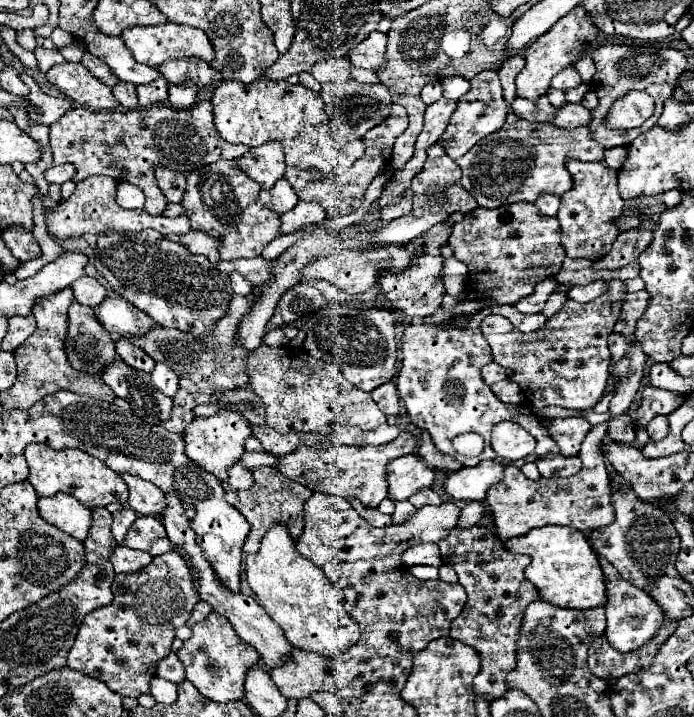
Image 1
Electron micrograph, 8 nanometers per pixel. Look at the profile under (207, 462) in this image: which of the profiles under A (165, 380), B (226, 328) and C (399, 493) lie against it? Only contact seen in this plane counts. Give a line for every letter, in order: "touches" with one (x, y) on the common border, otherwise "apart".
A: apart
B: touches (187, 426)
C: apart

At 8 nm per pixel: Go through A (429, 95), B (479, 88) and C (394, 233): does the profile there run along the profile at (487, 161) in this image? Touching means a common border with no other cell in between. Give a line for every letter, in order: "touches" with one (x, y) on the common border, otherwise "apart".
A: apart
B: touches (479, 140)
C: touches (463, 185)

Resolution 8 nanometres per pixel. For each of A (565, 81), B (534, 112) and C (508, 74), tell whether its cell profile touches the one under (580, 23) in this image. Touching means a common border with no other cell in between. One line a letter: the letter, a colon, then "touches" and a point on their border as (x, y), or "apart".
A: touches (557, 72)
B: touches (531, 99)
C: touches (518, 73)

